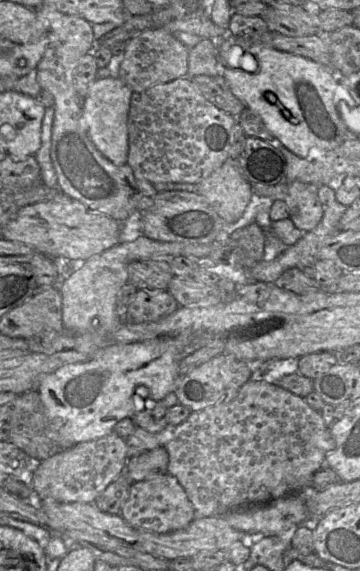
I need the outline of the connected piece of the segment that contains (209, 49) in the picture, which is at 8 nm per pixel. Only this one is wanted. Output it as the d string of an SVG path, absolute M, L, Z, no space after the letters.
M203 41L196 44L194 47L189 48L189 68L186 77L195 76L220 76L223 77L224 67L220 54L215 54L215 49L210 41Z

